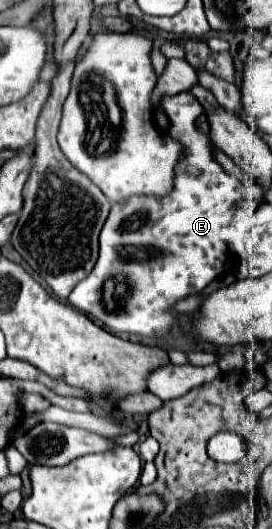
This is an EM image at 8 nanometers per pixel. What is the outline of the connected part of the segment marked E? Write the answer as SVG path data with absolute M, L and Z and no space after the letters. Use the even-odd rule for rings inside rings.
M182 92L164 98L162 106L172 124L170 136L180 140L186 148L178 164L176 184L164 198L132 196L120 204L112 204L110 216L100 232L98 262L68 296L68 302L76 310L90 314L110 330L142 336L166 336L176 332L176 318L170 306L188 294L198 294L222 274L228 260L228 244L222 240L222 230L232 226L242 212L256 208L256 202L246 194L246 186L214 162L210 138L194 128L194 120L204 112L200 102L190 92ZM112 276L124 276L130 288L116 312L108 312L108 308L100 304L104 282Z

